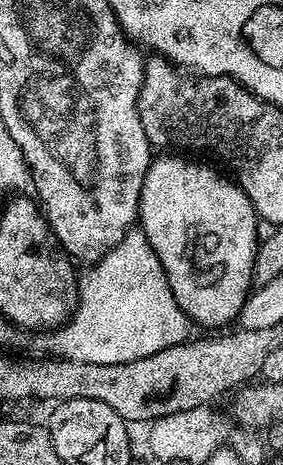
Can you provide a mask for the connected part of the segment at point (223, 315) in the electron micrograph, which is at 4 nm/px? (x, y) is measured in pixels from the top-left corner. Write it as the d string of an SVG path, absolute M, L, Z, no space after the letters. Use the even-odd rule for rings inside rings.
M171 153L164 155L167 155L164 159L152 158L141 180L137 220L141 234L163 262L169 289L192 324L200 323L203 327L223 327L231 322L234 324L253 287L255 255L259 252L261 242L260 224L253 205L238 183L226 174L218 175L213 168L203 163L194 163L191 159L174 159Z

